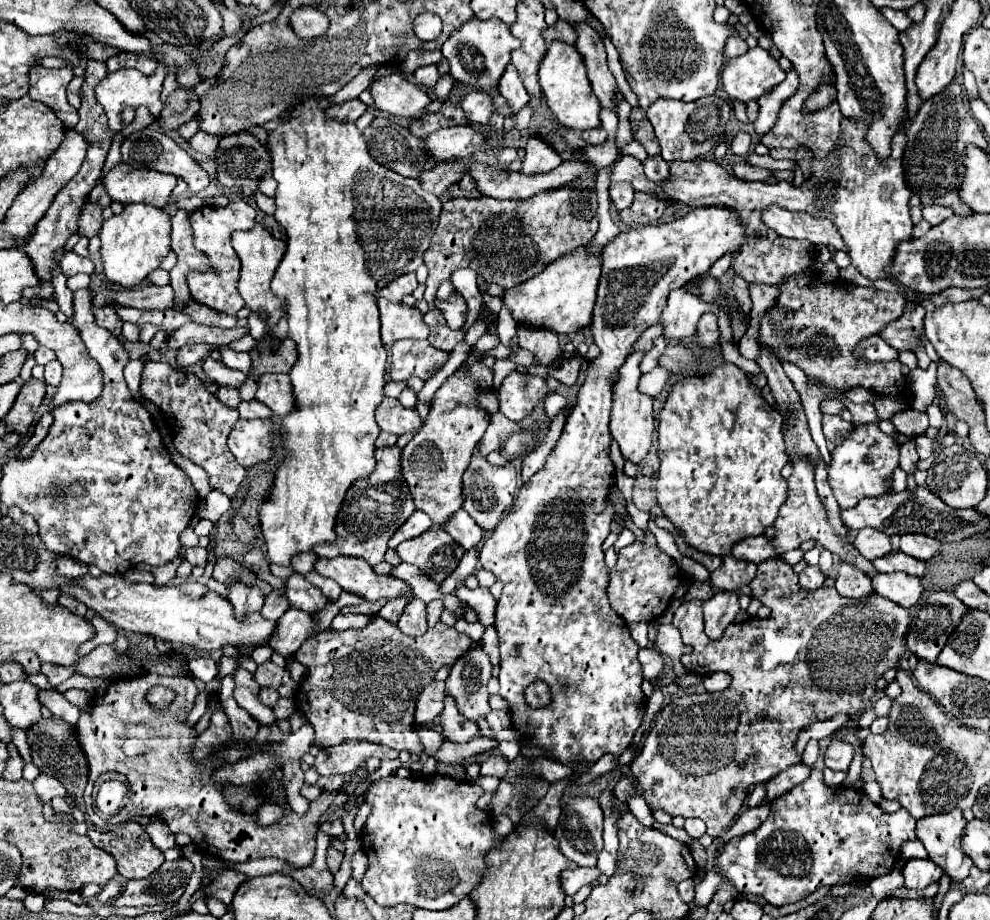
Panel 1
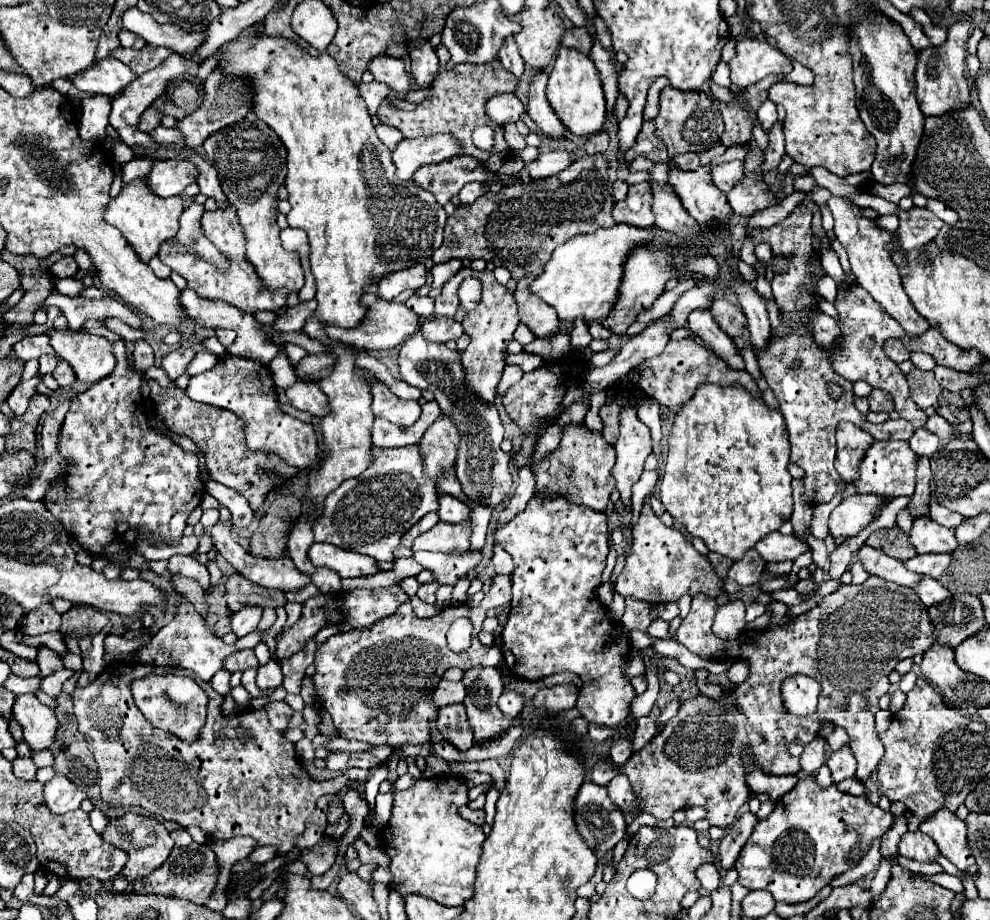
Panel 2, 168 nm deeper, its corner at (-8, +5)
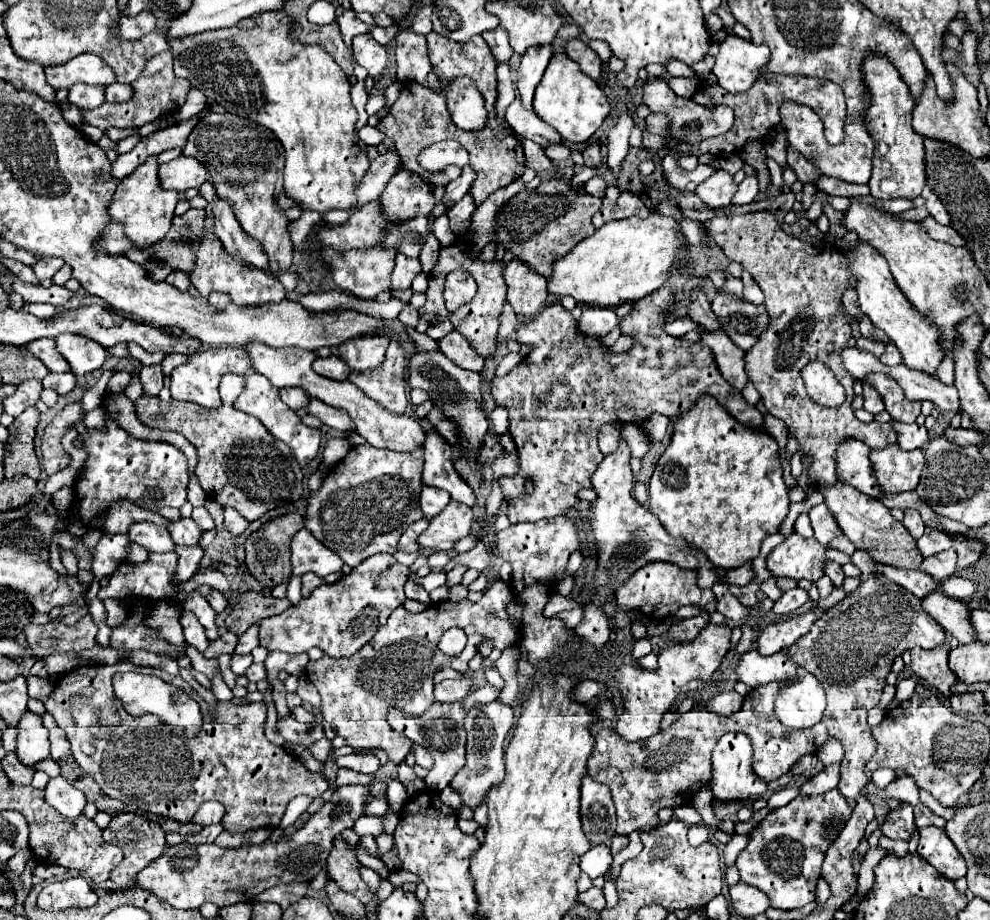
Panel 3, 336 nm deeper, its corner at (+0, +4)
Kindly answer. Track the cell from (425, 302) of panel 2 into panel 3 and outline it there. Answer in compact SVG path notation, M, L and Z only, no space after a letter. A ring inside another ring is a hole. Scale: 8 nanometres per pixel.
M406 305L404 307L404 311L400 313L400 317L398 317L404 325L410 325L410 327L416 327L418 325L418 311L412 307L412 305Z

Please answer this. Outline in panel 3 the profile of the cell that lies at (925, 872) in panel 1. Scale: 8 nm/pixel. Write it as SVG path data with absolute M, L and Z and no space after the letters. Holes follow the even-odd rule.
M900 803L900 807L890 809L884 815L884 821L880 823L880 829L884 835L892 837L892 839L904 839L908 841L914 829L914 815L912 815L912 805L908 803Z

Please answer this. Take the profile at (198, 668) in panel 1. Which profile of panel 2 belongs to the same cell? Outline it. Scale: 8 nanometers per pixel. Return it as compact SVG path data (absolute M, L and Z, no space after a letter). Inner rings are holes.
M248 648L230 654L228 660L224 660L224 664L222 664L222 668L228 672L236 672L236 670L244 672L246 668L252 668L252 666L258 666L258 660L254 656L254 650L248 650Z

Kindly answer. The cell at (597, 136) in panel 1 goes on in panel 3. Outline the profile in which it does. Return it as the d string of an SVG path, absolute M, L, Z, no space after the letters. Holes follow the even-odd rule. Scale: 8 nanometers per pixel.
M596 143L596 145L586 147L586 149L582 151L582 157L584 157L586 167L596 169L596 167L600 167L600 165L602 165L602 155L600 155L600 147L598 147L598 143Z

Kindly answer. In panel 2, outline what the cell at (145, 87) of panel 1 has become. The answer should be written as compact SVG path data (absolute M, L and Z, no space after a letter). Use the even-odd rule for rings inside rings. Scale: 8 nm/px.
M108 56L102 62L90 66L88 70L84 70L82 74L74 74L70 76L72 84L78 90L86 90L86 92L96 92L96 94L104 94L110 98L120 96L120 92L132 84L138 76L120 60Z

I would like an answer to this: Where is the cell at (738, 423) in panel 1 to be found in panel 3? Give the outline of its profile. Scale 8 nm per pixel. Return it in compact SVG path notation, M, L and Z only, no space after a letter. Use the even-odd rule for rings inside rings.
M702 397L698 401L696 407L688 409L682 413L682 417L676 421L676 427L674 427L674 435L672 435L672 441L668 445L668 449L664 451L664 455L660 457L654 473L652 473L652 479L650 479L650 485L648 485L648 491L650 491L650 499L648 499L648 505L650 505L650 511L658 517L658 521L662 523L662 527L672 535L672 537L682 537L690 549L698 549L702 551L708 561L714 563L714 567L720 567L720 569L736 569L744 563L750 563L752 559L758 557L760 553L760 545L764 541L766 535L772 535L772 533L778 533L780 525L784 523L786 515L788 515L788 507L790 507L790 501L788 501L788 489L782 481L782 465L778 461L778 443L774 441L772 435L764 433L764 431L754 431L754 429L744 429L744 425L736 423L734 417L730 417L726 413L726 409L722 405L716 405L714 397Z

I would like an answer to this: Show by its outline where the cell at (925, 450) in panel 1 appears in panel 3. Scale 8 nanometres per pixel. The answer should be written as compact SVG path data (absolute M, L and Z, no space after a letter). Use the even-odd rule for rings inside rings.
M890 421L892 429L896 431L898 435L898 445L900 449L904 451L912 451L912 449L924 449L928 445L928 431L926 427L922 425L916 425L916 423L898 423L898 421Z

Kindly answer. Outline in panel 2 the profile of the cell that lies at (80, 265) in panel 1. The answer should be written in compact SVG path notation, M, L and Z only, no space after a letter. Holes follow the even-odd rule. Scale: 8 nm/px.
M62 256L58 262L54 262L54 264L50 266L50 272L52 272L56 278L68 278L68 276L74 276L74 274L78 272L74 256Z

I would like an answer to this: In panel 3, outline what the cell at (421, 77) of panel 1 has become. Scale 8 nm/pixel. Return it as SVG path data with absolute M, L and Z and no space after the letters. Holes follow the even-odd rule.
M402 29L396 35L396 74L400 81L418 81L428 87L428 81L434 79L436 75L432 73L432 65L428 59L428 45L426 45L426 35L416 35L412 29Z

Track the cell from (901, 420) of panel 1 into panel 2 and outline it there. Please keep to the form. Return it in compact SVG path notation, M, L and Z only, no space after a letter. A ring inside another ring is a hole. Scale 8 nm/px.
M934 414L932 418L928 418L926 428L928 428L930 432L934 432L942 442L948 442L948 440L952 440L952 438L954 438L952 426L950 426L942 416L938 416L938 414Z

